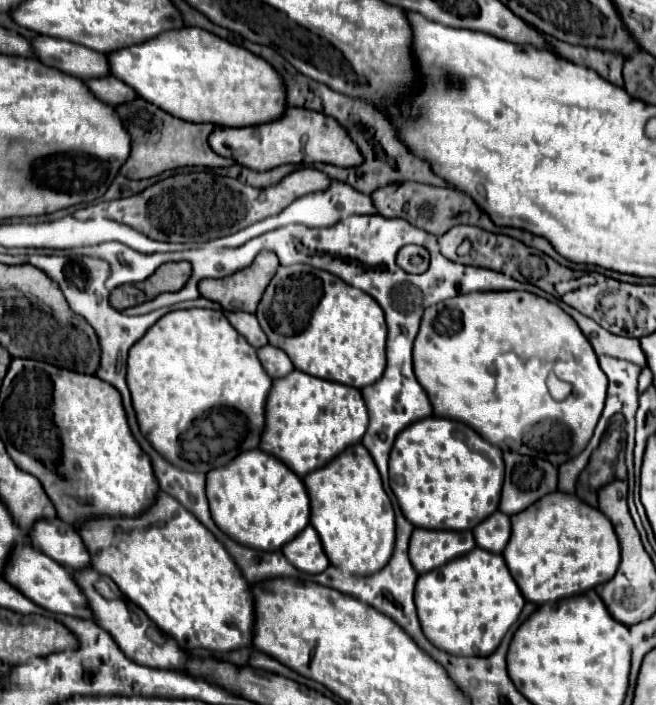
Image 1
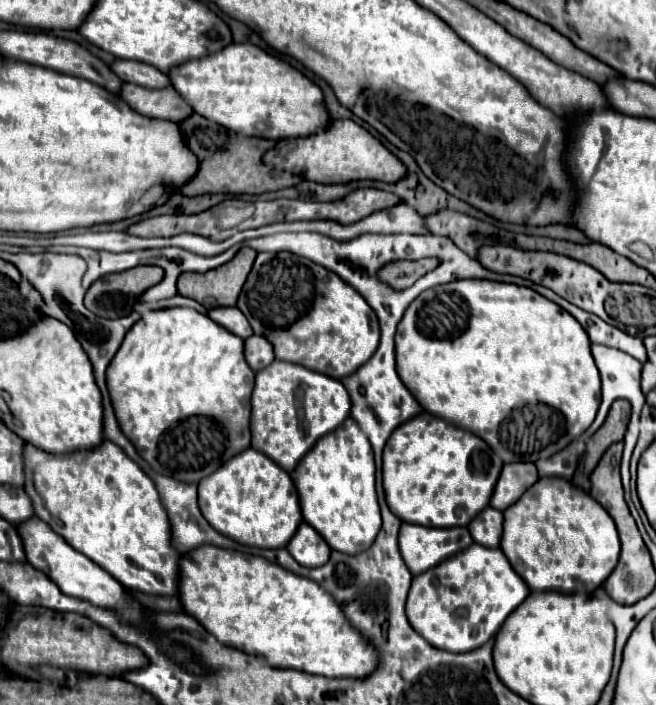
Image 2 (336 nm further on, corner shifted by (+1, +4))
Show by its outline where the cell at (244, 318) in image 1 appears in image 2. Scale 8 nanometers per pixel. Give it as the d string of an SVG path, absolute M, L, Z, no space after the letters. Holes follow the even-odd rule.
M212 308L208 312L208 316L218 322L220 326L224 326L226 330L230 330L232 334L240 336L242 340L250 338L254 334L250 322L244 318L244 314L238 308Z

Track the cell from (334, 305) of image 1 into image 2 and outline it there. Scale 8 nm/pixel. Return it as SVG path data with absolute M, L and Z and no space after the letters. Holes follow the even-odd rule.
M260 252L236 306L252 324L254 334L270 340L276 360L294 362L336 380L350 376L362 364L366 364L380 342L380 324L370 304L334 272L290 252Z

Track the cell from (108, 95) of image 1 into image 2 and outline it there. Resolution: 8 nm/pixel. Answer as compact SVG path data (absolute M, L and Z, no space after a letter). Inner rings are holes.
M122 84L118 94L132 110L148 118L176 122L182 120L188 112L192 112L172 86L166 86L162 90L150 90L136 84Z

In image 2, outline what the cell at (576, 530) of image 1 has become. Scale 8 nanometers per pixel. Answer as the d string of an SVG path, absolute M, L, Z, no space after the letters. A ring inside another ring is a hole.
M540 478L516 504L506 508L500 548L532 592L594 592L612 574L620 556L620 540L614 520L600 504L596 504L596 500L592 500L592 496L564 478Z

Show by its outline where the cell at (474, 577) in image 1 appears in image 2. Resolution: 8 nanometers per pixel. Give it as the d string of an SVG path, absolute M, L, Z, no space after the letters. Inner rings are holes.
M472 544L412 580L406 616L412 628L434 648L470 652L486 644L528 594L528 586L516 576L500 548Z

